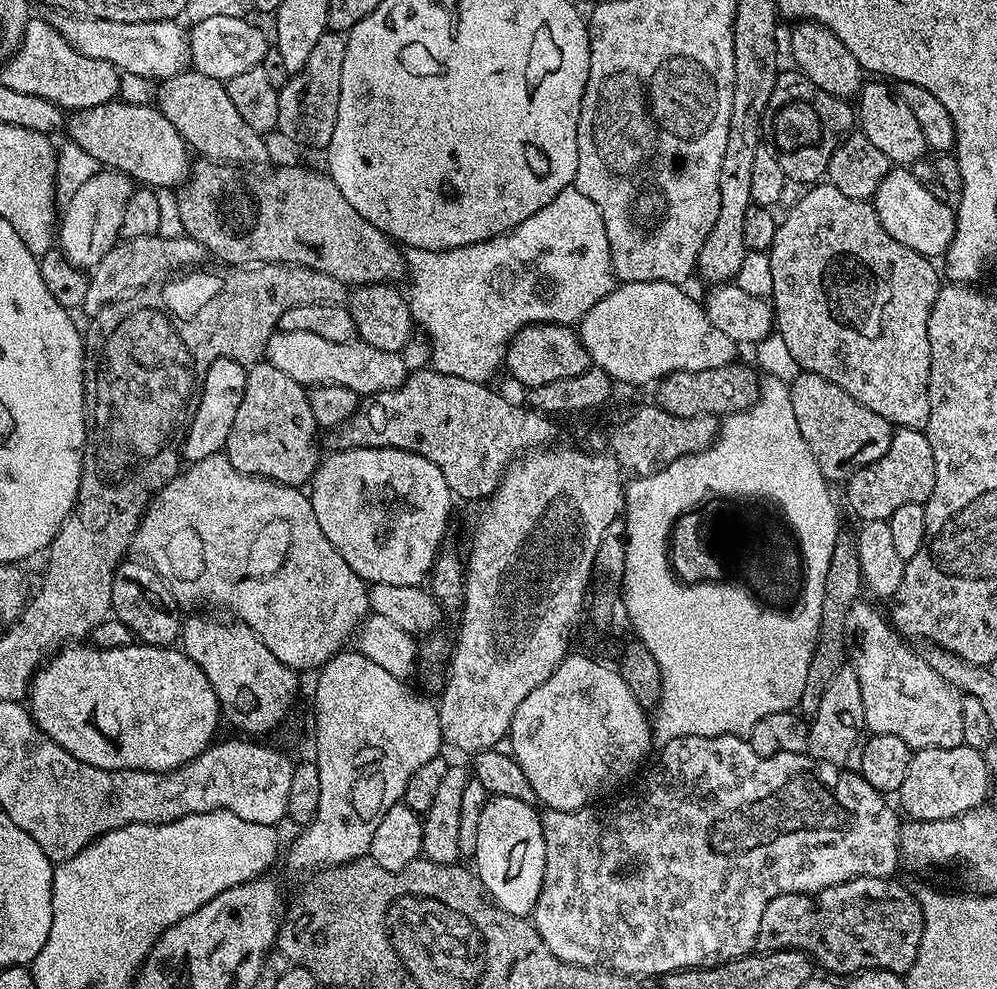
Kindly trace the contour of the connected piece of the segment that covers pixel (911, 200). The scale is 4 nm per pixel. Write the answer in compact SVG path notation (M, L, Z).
M904 166L889 167L876 191L874 207L886 234L898 238L902 246L910 246L910 250L929 258L943 257L947 253L956 229L953 205L936 200L931 187L924 185L912 170Z

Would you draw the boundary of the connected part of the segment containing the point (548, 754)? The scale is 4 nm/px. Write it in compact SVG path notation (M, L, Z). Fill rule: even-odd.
M569 654L558 666L558 670L554 674L550 674L550 678L546 678L546 682L542 682L542 686L538 686L534 690L530 690L530 694L526 694L526 699L522 701L522 706L518 706L518 710L514 710L514 722L510 733L510 741L512 740L512 748L510 747L510 755L516 759L518 766L522 766L522 774L526 774L526 782L530 782L530 786L534 790L537 801L545 809L553 812L577 812L579 808L589 807L593 802L599 801L603 792L608 792L611 788L616 788L640 763L644 760L644 755L648 752L648 747L653 747L654 732L650 727L650 720L646 717L646 710L634 698L634 694L630 694L630 686L626 686L626 682L613 671L605 671L604 669L596 669L596 663L591 655L575 656Z

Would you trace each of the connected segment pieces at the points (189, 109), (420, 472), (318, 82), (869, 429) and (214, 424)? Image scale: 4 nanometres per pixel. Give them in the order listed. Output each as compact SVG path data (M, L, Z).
M195 70L182 71L157 85L156 106L185 143L205 159L245 166L250 162L260 164L268 156L265 137L243 121L223 81Z
M341 448L321 459L310 481L310 499L314 518L322 526L322 534L330 538L334 550L346 558L350 570L369 585L420 586L431 573L436 554L445 543L448 515L454 497L442 478L442 470L434 462L426 462L417 452L397 448Z
M327 31L318 38L310 58L306 58L306 66L302 70L291 73L283 88L279 89L278 122L276 128L288 140L297 140L308 148L327 150L334 138L334 126L338 122L338 98L342 94L342 62L346 62L347 39L341 33Z
M801 371L790 380L790 406L794 406L794 418L798 418L798 430L806 446L814 454L824 479L829 482L847 481L859 468L876 462L890 450L894 425L882 414L866 410L862 402L850 398L846 390L834 386L826 378L813 372Z
M220 356L204 369L204 389L198 402L198 410L194 414L194 422L184 440L182 453L185 461L210 458L213 454L224 452L226 442L230 438L230 425L238 414L238 406L242 402L242 394L246 394L246 378L248 368L239 359L230 356Z

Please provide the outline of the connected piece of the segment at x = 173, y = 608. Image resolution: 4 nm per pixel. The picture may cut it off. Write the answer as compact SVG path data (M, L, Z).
M125 559L112 574L112 611L115 619L122 621L141 644L175 645L182 636L182 608L177 593L170 587L169 581L163 580L147 563L132 559Z

